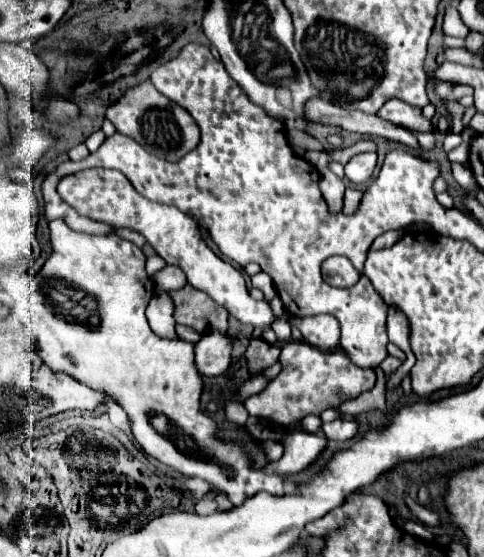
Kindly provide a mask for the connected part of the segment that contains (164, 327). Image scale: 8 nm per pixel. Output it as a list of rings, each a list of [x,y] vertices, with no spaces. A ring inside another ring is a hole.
[[[156,292],[154,298],[150,300],[148,304],[148,310],[146,310],[146,316],[148,316],[148,322],[150,322],[150,328],[154,334],[160,334],[160,338],[174,338],[176,332],[174,332],[174,318],[172,318],[172,312],[174,312],[174,306],[172,306],[172,300],[166,292]]]

